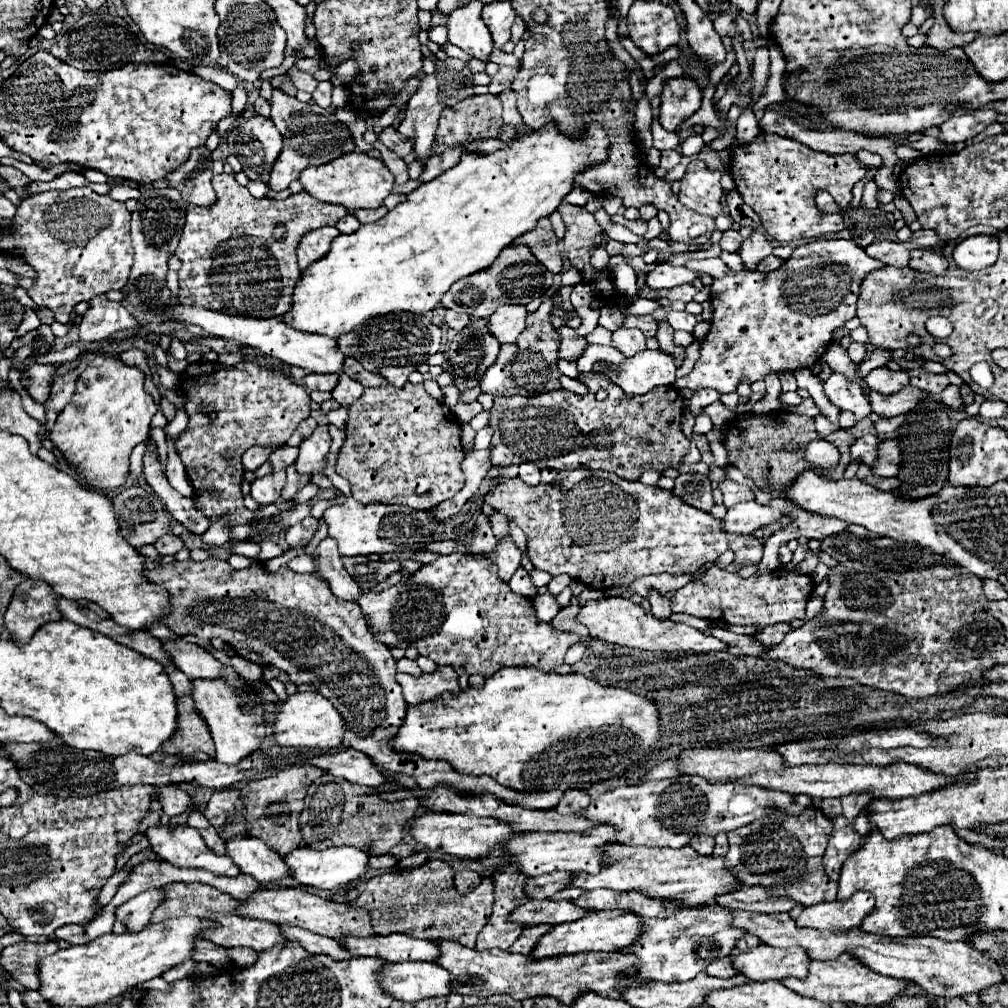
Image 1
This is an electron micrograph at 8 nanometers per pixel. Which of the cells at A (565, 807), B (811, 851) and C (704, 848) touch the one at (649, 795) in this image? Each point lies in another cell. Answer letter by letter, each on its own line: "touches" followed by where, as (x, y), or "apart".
A: touches (587, 805)
B: touches (768, 814)
C: touches (700, 835)

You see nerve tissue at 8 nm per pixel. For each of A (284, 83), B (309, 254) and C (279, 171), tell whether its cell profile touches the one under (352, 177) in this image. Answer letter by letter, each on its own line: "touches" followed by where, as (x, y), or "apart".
A: apart
B: apart
C: touches (324, 162)

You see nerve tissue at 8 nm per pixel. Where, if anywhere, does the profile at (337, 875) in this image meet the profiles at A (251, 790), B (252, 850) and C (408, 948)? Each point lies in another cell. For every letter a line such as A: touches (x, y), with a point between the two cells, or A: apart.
A: touches (291, 851)
B: touches (287, 866)
C: apart

